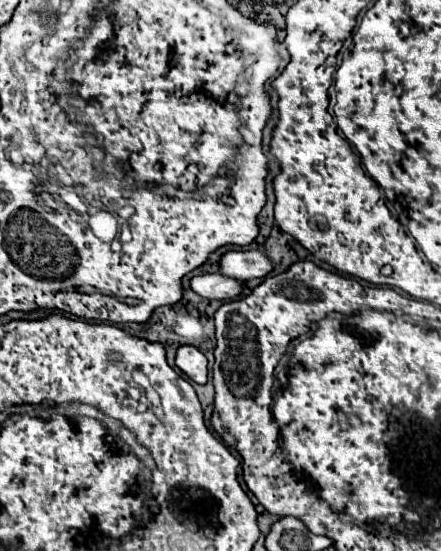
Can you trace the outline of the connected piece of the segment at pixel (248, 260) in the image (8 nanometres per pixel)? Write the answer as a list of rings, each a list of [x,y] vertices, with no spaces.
[[[240,250],[228,252],[220,260],[220,272],[236,280],[264,278],[274,270],[272,260],[260,250]]]

